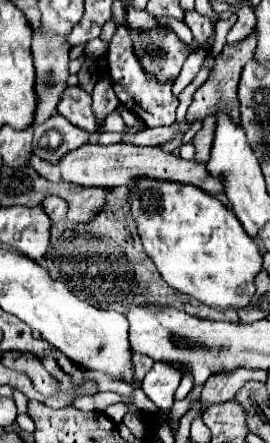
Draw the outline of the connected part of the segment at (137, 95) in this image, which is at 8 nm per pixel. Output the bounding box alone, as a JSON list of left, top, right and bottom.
[107,27,177,127]

